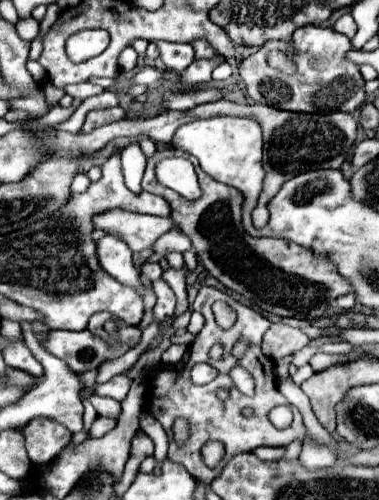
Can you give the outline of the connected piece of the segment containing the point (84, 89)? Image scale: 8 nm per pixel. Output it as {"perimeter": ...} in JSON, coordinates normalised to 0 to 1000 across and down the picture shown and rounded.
{"perimeter":[[[219,164],[179,170],[174,172],[174,176],[169,176],[169,180],[177,188],[187,190],[190,194],[208,196],[219,202],[232,196],[237,188],[264,188],[272,184],[274,178],[259,170],[248,170],[235,164]]]}

